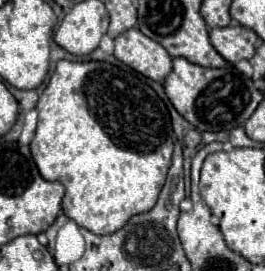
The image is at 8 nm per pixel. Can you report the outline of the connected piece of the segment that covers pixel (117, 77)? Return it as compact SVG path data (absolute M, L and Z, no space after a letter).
M60 60L48 86L40 94L36 112L36 136L30 142L32 158L42 178L64 184L66 194L62 198L62 210L70 220L94 234L112 234L120 230L130 216L146 212L156 204L172 160L174 130L166 104L150 88L148 78L128 66L118 68L94 60Z

